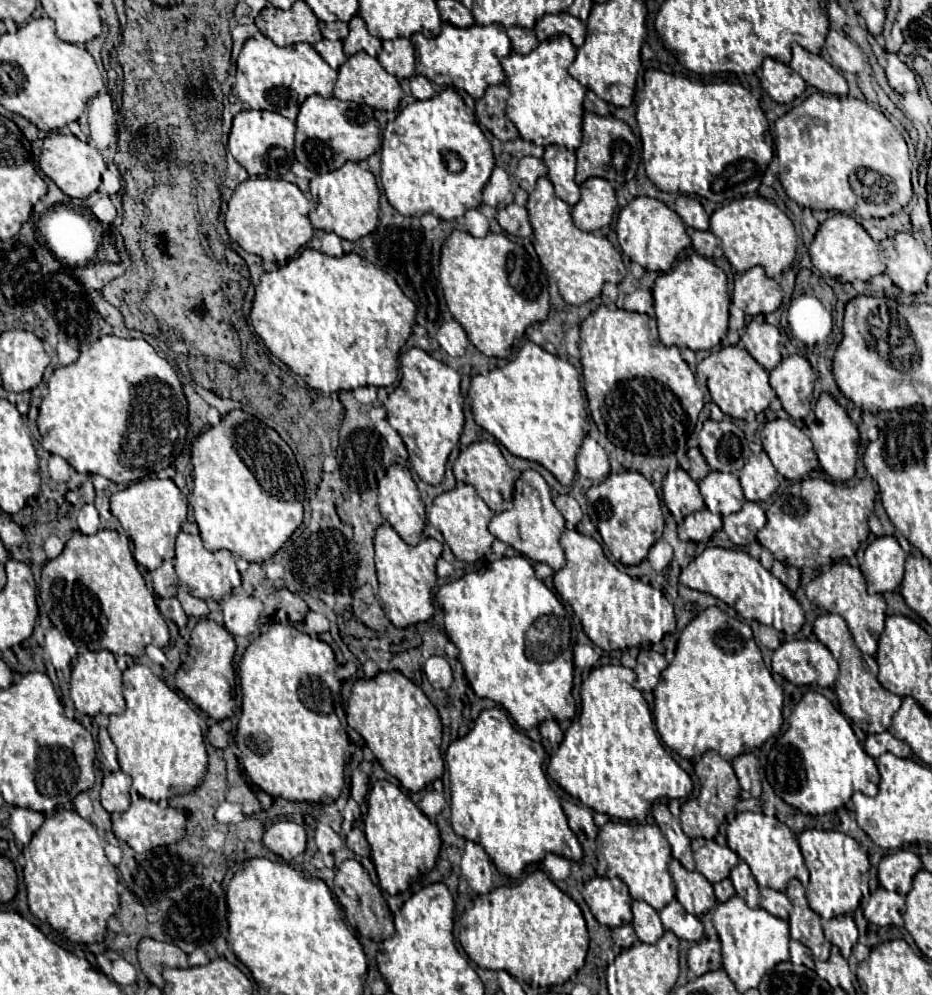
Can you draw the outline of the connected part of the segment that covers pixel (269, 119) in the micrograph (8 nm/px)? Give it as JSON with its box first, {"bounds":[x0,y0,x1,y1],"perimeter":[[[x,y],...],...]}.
{"bounds":[229,111,295,177],"perimeter":[[[241,111],[233,119],[233,129],[229,133],[229,151],[239,165],[251,175],[283,177],[295,163],[293,155],[293,135],[295,123],[273,111]]]}

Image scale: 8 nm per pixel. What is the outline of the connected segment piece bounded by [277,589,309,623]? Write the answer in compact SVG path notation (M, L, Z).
M279 589L277 591L277 597L281 601L281 607L287 611L287 615L289 615L289 619L293 623L305 619L309 607L307 607L307 603L299 595L293 595L289 589Z

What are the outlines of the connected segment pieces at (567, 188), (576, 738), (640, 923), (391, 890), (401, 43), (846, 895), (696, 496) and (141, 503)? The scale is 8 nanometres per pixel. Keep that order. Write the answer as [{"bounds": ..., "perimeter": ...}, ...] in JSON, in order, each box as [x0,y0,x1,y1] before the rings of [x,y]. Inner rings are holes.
[{"bounds":[543,145,579,207],"perimeter":[[[549,145],[545,147],[543,161],[549,169],[549,179],[557,197],[573,207],[579,201],[579,187],[575,183],[575,153],[559,145]]]},{"bounds":[547,665,693,821],"perimeter":[[[603,665],[589,673],[581,685],[581,715],[579,727],[569,727],[557,753],[551,757],[547,773],[569,795],[597,813],[623,821],[643,821],[655,799],[685,799],[693,791],[691,777],[677,765],[655,733],[653,714],[641,691],[633,687],[635,671],[623,665]]]},{"bounds":[633,901,665,943],"perimeter":[[[633,901],[633,929],[643,943],[657,943],[665,933],[659,913],[645,901]]]},{"bounds":[365,781,441,895],"perimeter":[[[375,781],[369,791],[367,807],[365,835],[371,845],[371,861],[377,869],[379,885],[389,895],[403,893],[409,889],[411,879],[423,875],[423,867],[427,867],[427,871],[433,869],[441,849],[439,831],[411,801],[411,797],[389,781]]]},{"bounds":[377,37,415,79],"perimeter":[[[407,37],[383,41],[383,49],[377,59],[387,73],[399,79],[415,75],[415,49]]]},{"bounds":[799,829,871,919],"perimeter":[[[807,829],[799,835],[799,845],[811,873],[807,901],[819,917],[831,919],[835,915],[853,913],[855,909],[866,906],[871,896],[868,884],[869,858],[853,837],[839,831]]]},{"bounds":[663,467,705,523],"perimeter":[[[681,467],[669,471],[663,479],[663,501],[677,523],[705,507],[697,483]]]},{"bounds":[111,476,187,597],"perimeter":[[[147,476],[111,495],[111,513],[119,519],[123,529],[129,531],[129,537],[135,545],[135,551],[133,551],[135,561],[149,571],[155,569],[153,591],[159,597],[173,597],[179,585],[177,575],[173,571],[175,537],[181,531],[181,525],[187,517],[187,497],[177,489],[177,485],[171,479]]]}]

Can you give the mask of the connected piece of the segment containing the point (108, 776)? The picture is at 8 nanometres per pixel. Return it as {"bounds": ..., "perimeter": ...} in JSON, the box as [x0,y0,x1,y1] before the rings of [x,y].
{"bounds":[101,771,131,813],"perimeter":[[[123,771],[105,773],[101,787],[101,805],[109,813],[125,811],[129,807],[129,787],[131,787],[131,777],[125,775]]]}

